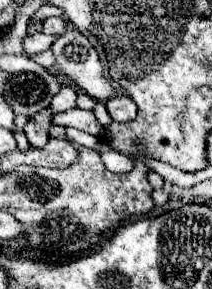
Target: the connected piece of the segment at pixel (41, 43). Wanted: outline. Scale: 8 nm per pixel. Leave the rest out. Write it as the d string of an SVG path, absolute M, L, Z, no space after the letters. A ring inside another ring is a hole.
M35 32L33 35L27 34L24 38L25 52L29 56L44 52L50 48L55 40L55 36L46 35L41 32Z

